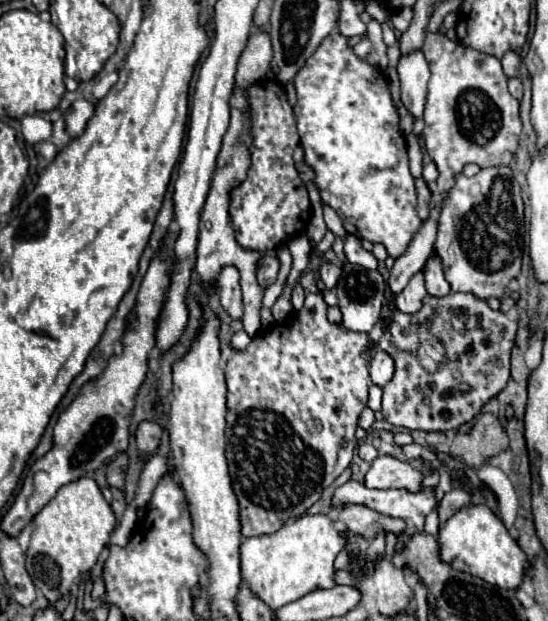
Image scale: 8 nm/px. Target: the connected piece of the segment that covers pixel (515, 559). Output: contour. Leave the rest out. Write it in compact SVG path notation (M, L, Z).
M486 505L462 507L452 519L448 519L440 527L438 543L442 561L450 563L454 569L476 575L500 589L516 591L532 569L532 563L528 555L520 549L518 541L510 537L504 523Z

